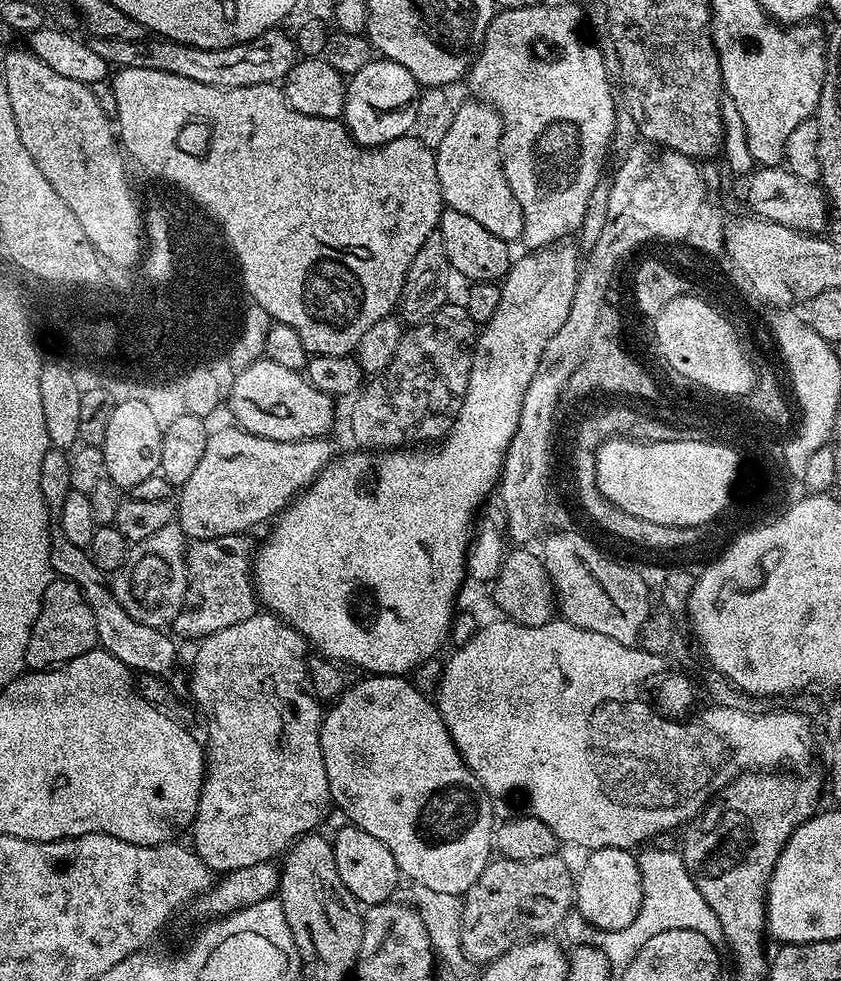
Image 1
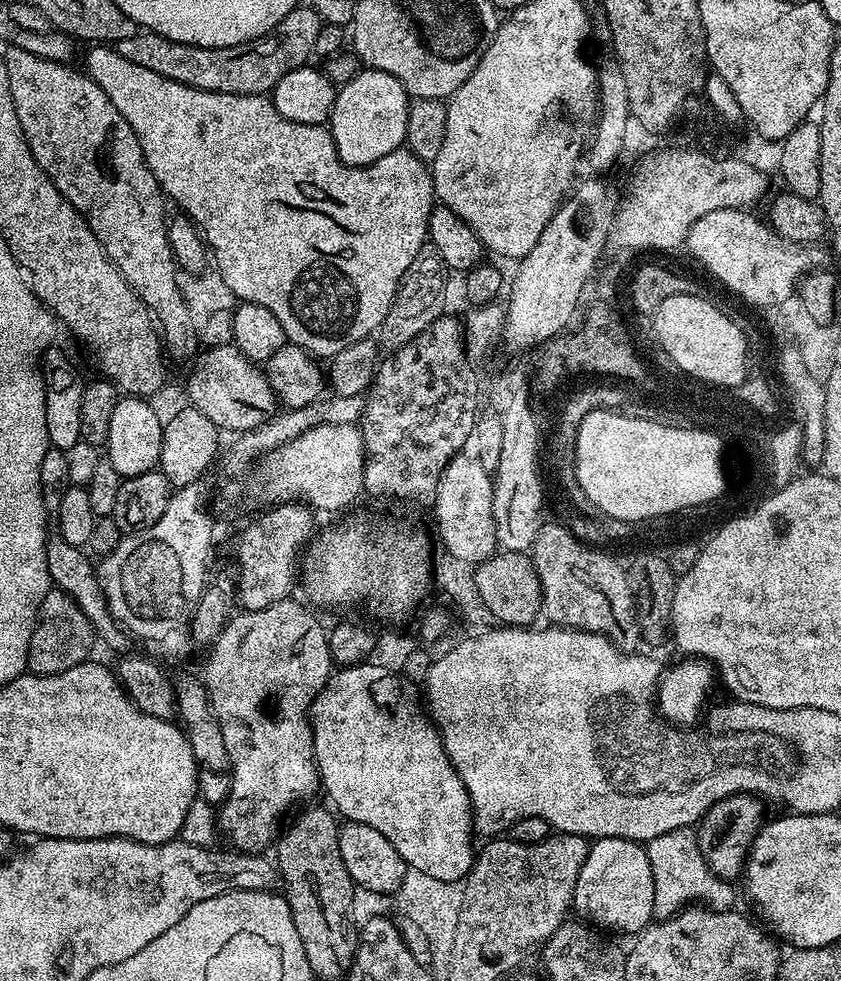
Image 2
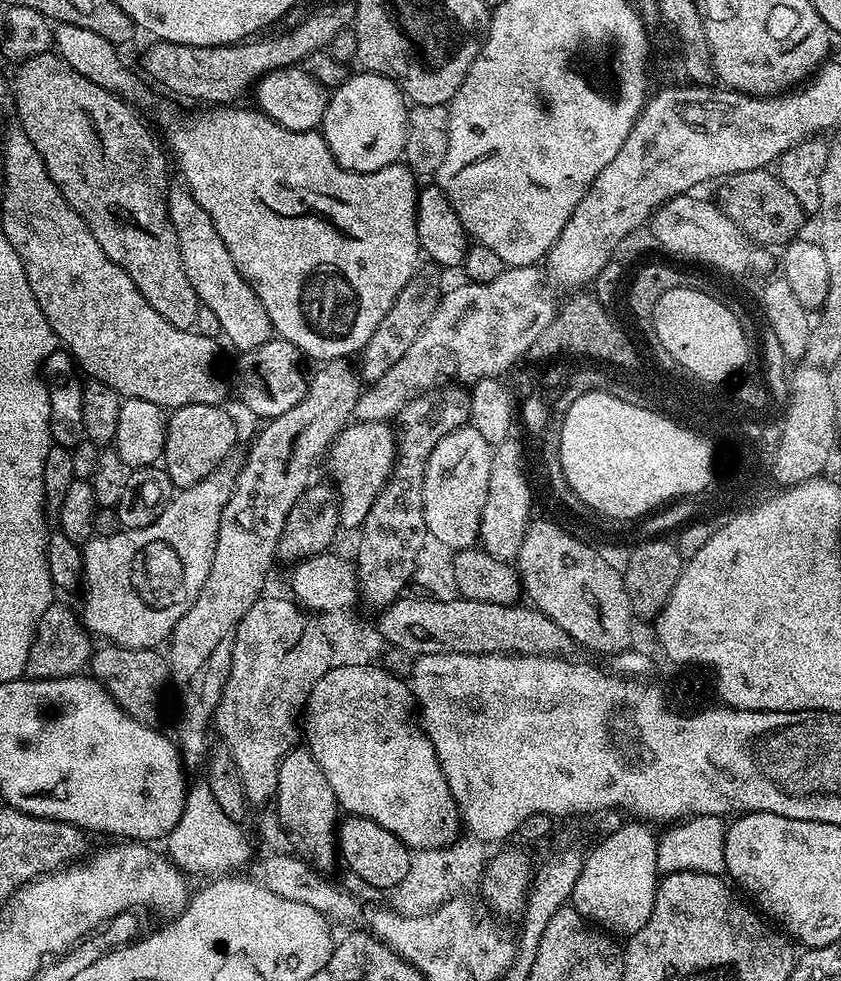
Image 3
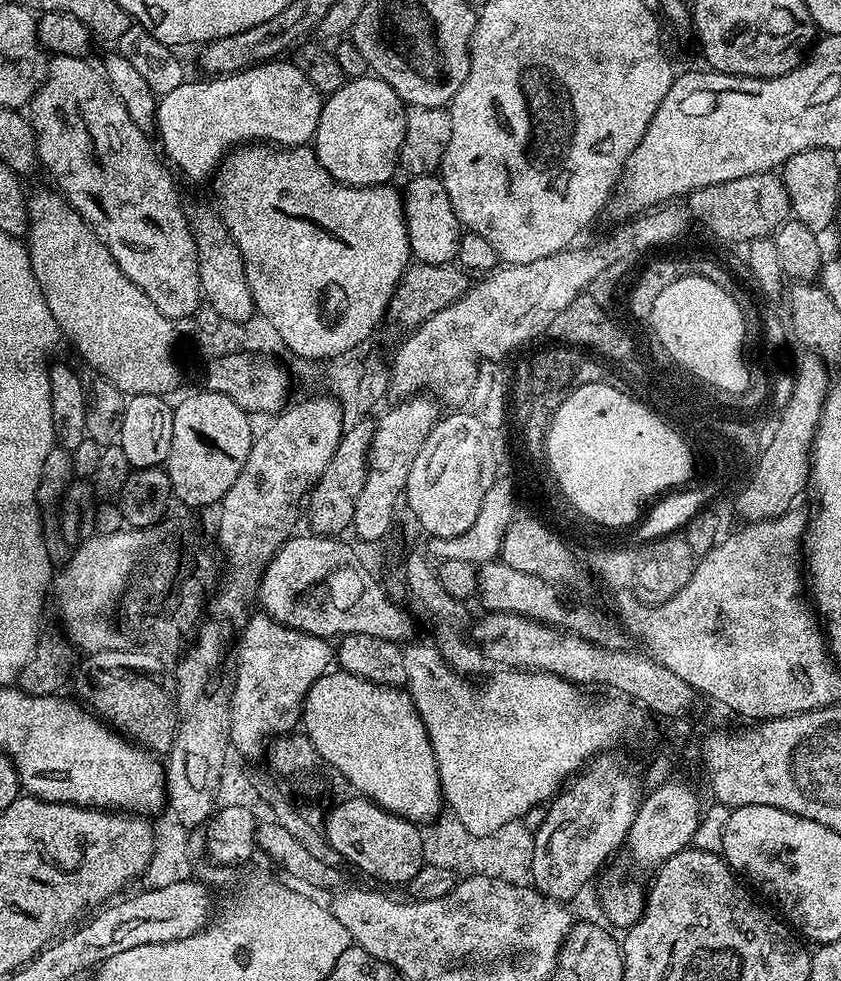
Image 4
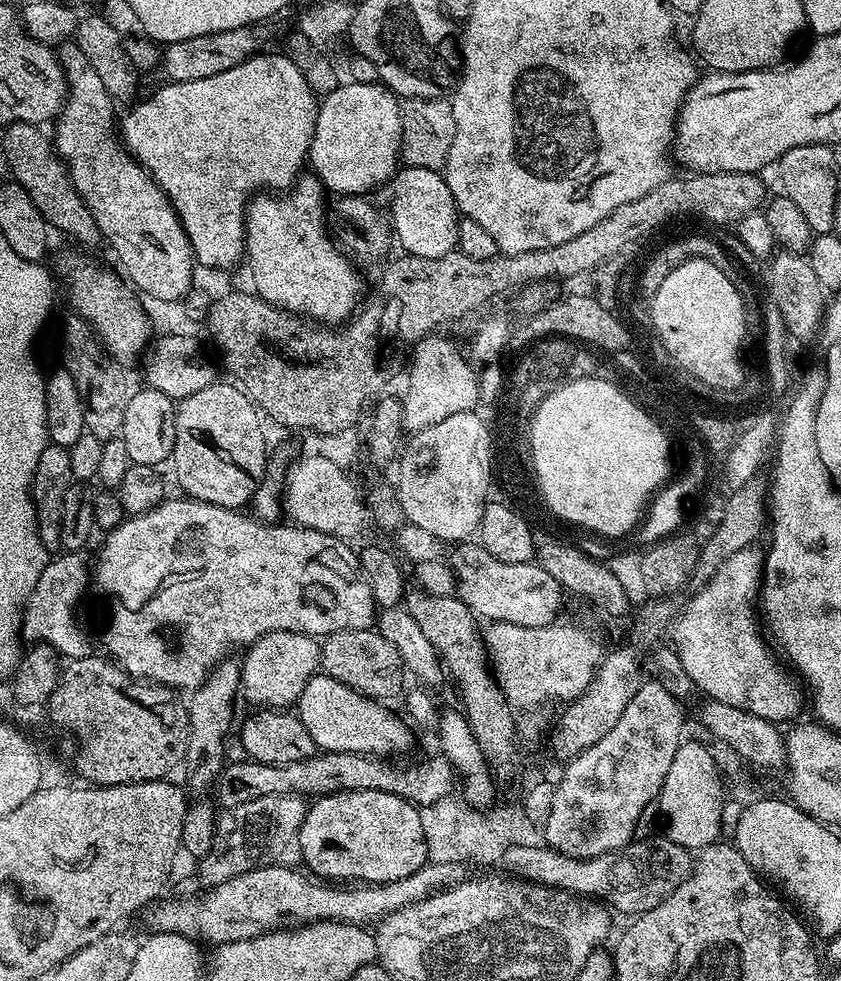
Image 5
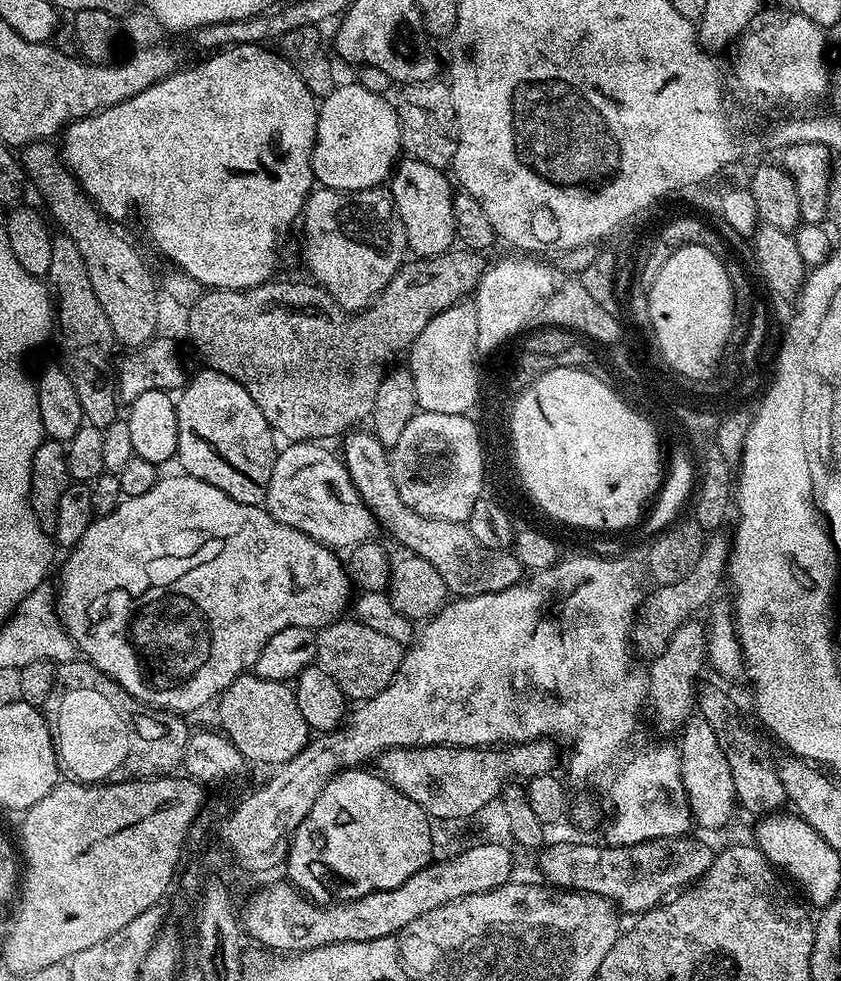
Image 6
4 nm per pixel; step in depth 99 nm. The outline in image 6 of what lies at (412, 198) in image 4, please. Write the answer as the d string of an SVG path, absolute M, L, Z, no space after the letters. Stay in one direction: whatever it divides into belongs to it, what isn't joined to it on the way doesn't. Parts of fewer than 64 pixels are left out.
M404 158L397 163L390 177L392 201L398 218L402 218L408 252L413 257L440 256L444 252L453 251L457 243L452 201L454 184L447 175L444 175L441 169L426 162Z

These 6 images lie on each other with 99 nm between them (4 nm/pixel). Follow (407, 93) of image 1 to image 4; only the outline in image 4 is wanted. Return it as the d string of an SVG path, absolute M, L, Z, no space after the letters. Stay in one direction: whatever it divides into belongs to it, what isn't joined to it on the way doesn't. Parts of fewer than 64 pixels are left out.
M375 74L349 79L324 100L314 137L318 162L338 182L365 188L387 184L398 172L398 157L406 130L406 105L385 80Z

